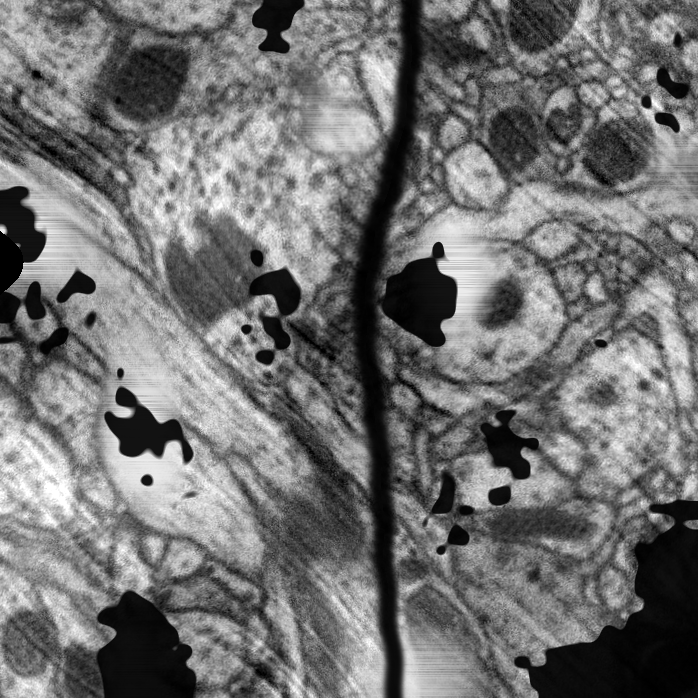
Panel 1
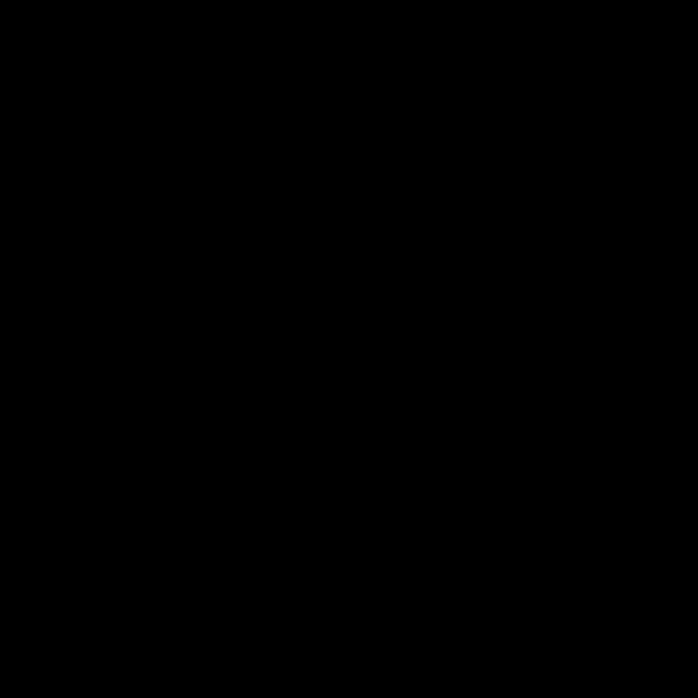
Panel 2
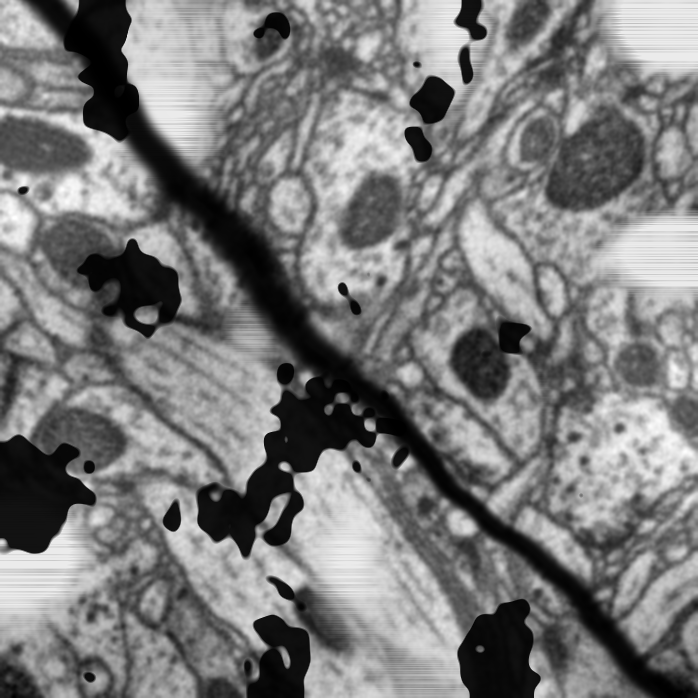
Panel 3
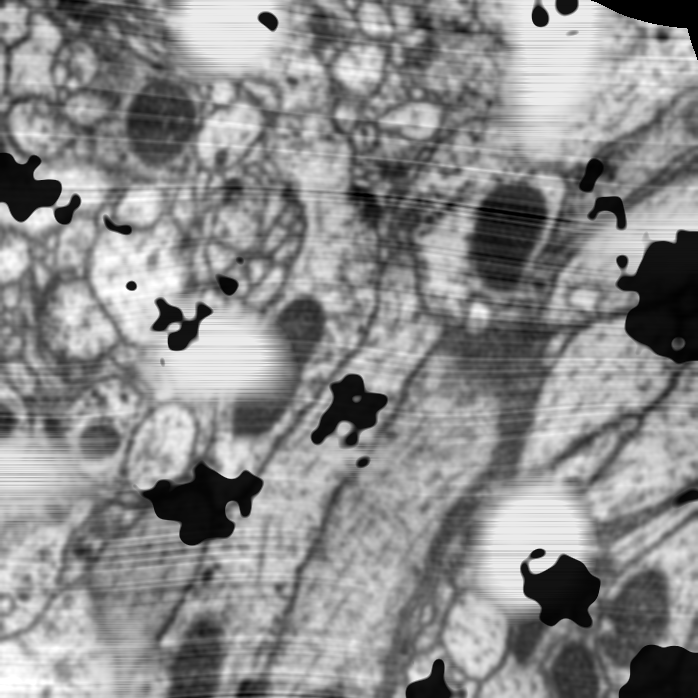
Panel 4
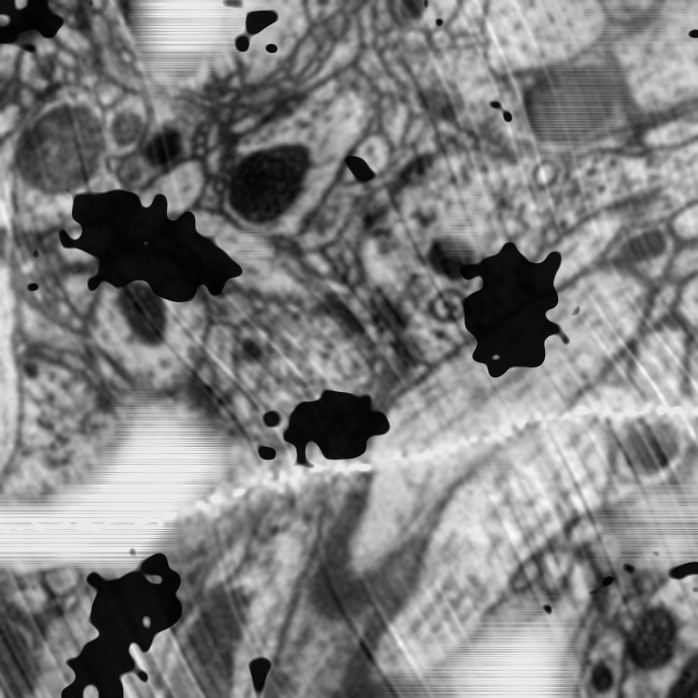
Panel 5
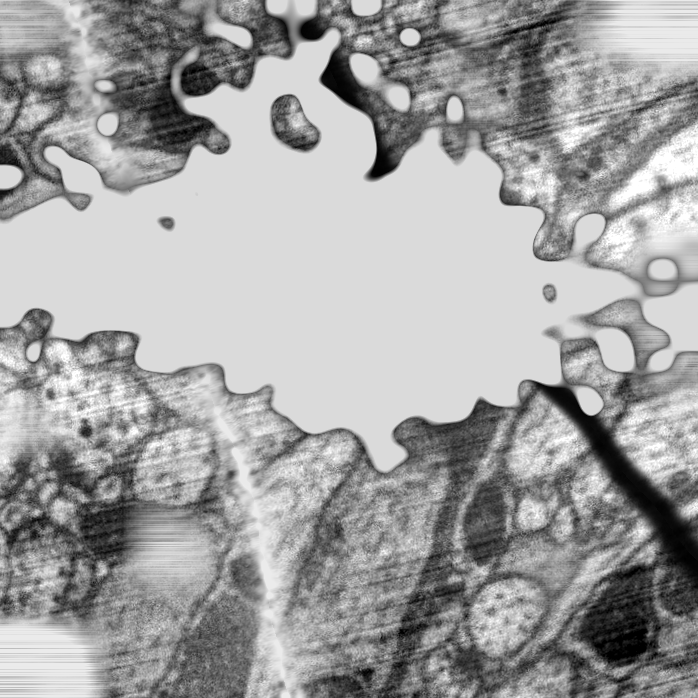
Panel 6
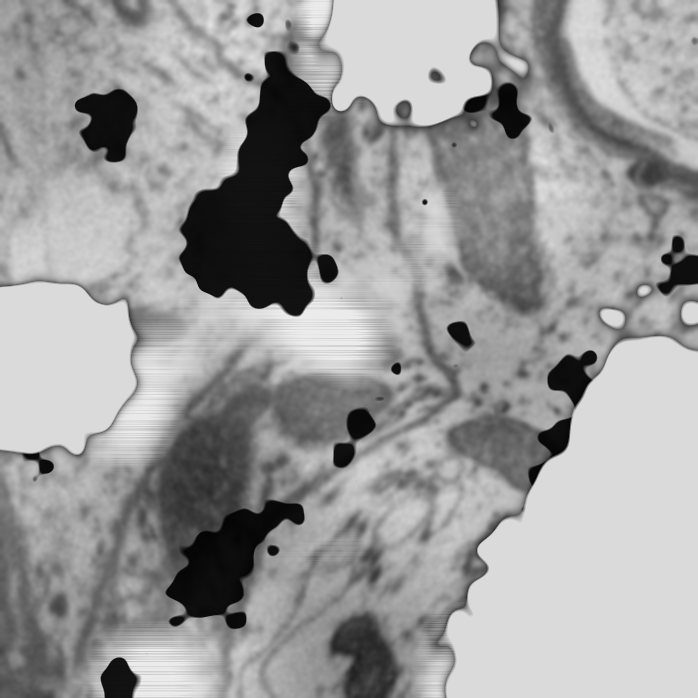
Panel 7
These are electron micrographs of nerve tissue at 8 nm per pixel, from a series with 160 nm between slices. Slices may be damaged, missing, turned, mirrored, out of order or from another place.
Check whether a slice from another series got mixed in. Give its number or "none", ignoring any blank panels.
7

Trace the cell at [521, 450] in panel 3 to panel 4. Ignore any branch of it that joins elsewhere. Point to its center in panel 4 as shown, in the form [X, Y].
[145, 281]

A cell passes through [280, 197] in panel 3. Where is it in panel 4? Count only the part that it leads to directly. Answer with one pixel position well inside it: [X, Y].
[416, 120]

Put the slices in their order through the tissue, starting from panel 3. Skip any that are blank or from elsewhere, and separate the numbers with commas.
3, 5, 1, 6, 4

